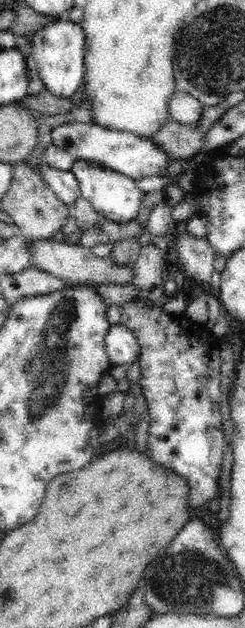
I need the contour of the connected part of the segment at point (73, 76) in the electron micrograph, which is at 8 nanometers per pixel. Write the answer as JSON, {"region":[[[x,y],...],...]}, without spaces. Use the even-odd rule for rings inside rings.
{"region":[[[66,17],[57,18],[37,30],[29,40],[32,47],[31,58],[37,63],[45,89],[57,97],[71,98],[84,83],[86,36],[83,26]]]}

